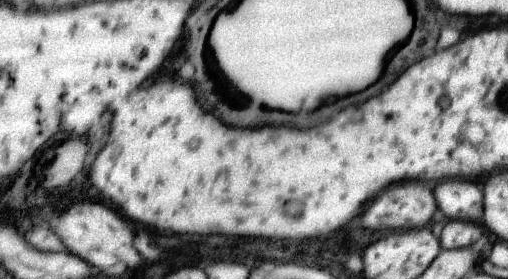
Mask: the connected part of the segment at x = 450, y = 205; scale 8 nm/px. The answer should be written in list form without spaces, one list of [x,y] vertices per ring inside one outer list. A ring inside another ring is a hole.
[[[448,180],[436,190],[439,210],[452,221],[470,220],[480,222],[484,216],[484,194],[468,180]]]

